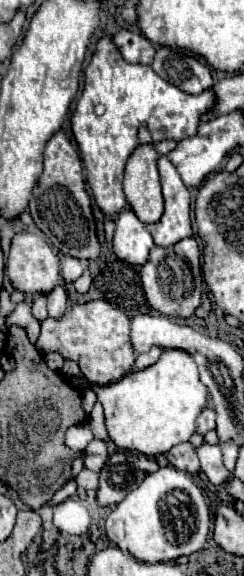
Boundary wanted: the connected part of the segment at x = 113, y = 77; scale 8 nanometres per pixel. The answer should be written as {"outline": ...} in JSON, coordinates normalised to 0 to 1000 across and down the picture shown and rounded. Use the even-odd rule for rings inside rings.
{"outline":[[[422,63],[398,73],[373,111],[348,118],[348,153],[291,201],[291,226],[316,243],[398,358],[430,372],[480,372],[512,361],[504,295],[529,271],[570,253],[561,229],[586,215],[627,233],[635,247],[676,240],[750,243],[766,236],[799,236],[824,198],[840,198],[873,177],[881,163],[865,156],[783,167],[660,139],[611,115],[512,108],[463,66]],[[406,177],[439,188],[422,201],[389,201]]]}

